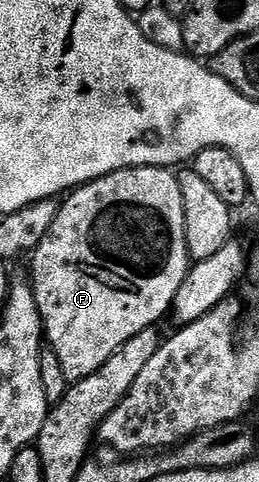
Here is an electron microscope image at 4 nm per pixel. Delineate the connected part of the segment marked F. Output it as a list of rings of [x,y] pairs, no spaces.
[[[128,167],[104,175],[76,188],[64,202],[58,206],[55,221],[51,224],[51,229],[47,229],[47,237],[43,237],[41,244],[34,247],[31,252],[33,258],[31,286],[41,314],[41,324],[45,327],[44,342],[48,350],[53,351],[55,357],[59,357],[59,365],[63,365],[63,373],[67,373],[69,382],[78,383],[83,377],[95,373],[95,369],[99,369],[99,365],[103,365],[107,357],[111,357],[120,347],[127,345],[127,341],[131,341],[135,333],[143,333],[143,329],[158,326],[162,322],[160,319],[170,314],[175,293],[179,293],[183,277],[187,277],[191,260],[187,249],[187,233],[183,229],[183,193],[179,189],[177,175],[168,167]]]

